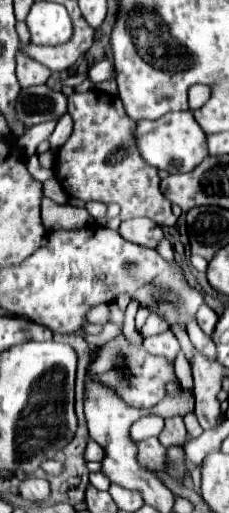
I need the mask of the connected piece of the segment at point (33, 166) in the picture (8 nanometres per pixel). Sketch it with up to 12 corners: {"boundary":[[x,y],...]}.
{"boundary":[[38,154],[27,160],[35,180],[44,182],[55,175],[54,168],[43,169]]}

